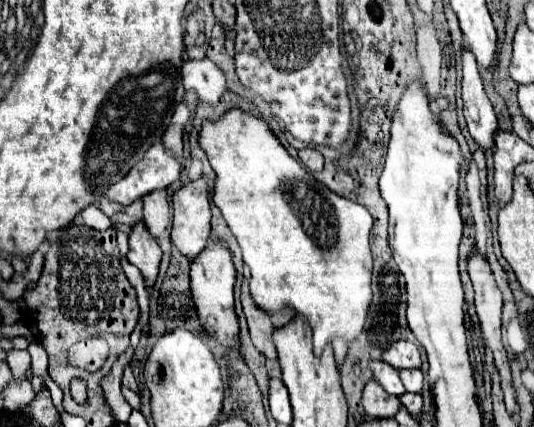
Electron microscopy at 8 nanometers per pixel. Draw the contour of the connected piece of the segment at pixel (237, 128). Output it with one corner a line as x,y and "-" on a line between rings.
229,109
225,111
219,119
211,121
203,121
201,123
201,133
199,133
199,147
207,153
207,159
215,171
215,187
213,187
213,203
219,207
219,211
223,213
231,233
235,235
241,251
243,251
243,261
249,265
251,269
251,297
253,301
265,309
265,311
281,311
283,307
291,307
295,309
297,313
305,315
311,329
313,329
313,347
315,347
315,353
321,355
323,347
327,343
331,343
331,339
335,337
343,337
347,339
349,343
353,339
359,337
363,325
365,325
365,319
367,319
367,313
369,313
369,303
371,303
371,267
373,267
373,261
371,261
371,249
369,249
369,233
371,233
371,225
373,225
373,219
369,215
369,211
351,201
351,199
345,199
345,197
339,197
337,193
333,193
331,189
327,189
323,183
319,183
299,161
295,161
287,149
279,143
279,139
275,137
275,133
271,131
271,127
267,125
265,119
261,117
253,117
249,113
243,113
241,109

